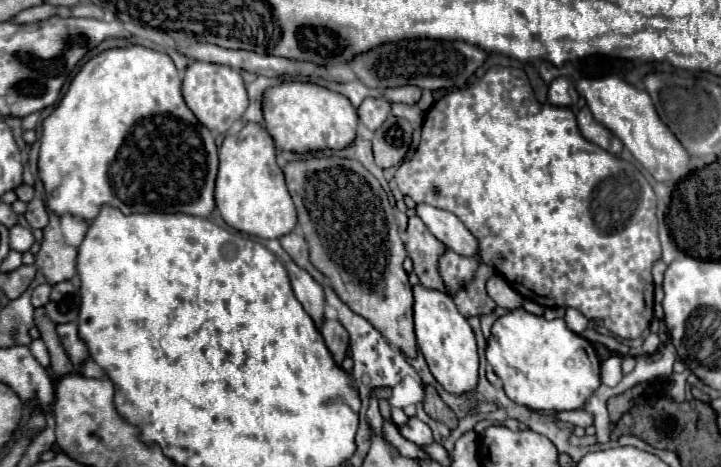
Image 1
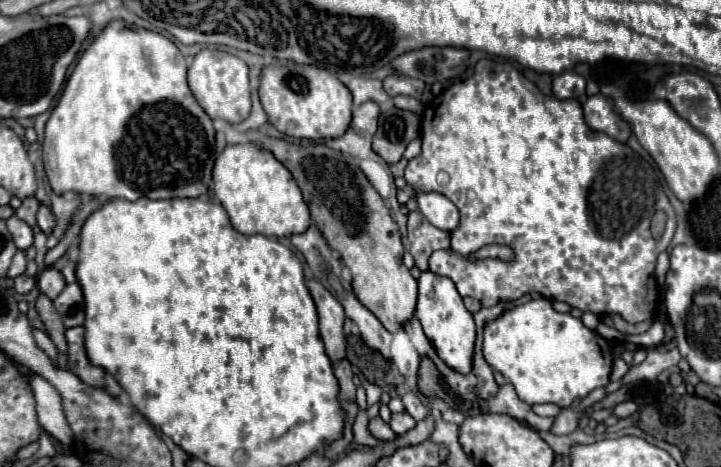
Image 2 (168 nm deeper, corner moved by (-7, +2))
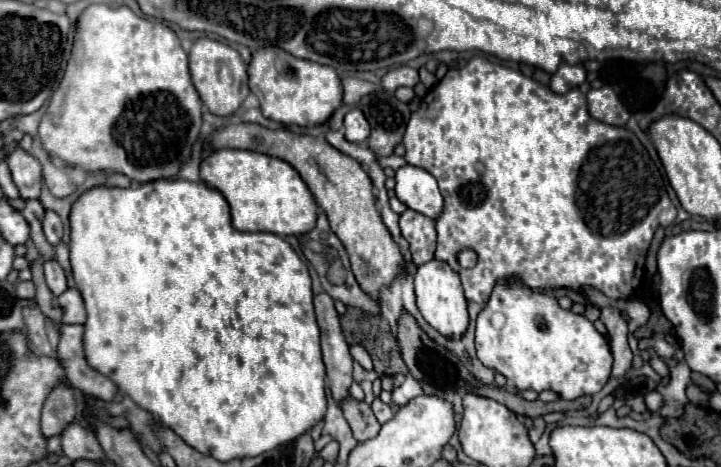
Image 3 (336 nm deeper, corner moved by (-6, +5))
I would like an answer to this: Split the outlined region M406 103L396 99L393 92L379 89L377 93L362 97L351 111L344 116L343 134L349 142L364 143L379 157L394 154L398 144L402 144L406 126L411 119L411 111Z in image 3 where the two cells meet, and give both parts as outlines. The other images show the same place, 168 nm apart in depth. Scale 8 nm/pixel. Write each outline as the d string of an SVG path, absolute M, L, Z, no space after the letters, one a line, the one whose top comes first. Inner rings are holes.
M379 89L373 95L362 97L360 102L355 105L364 112L365 119L370 124L371 132L365 145L369 146L369 149L377 155L377 158L388 157L394 154L394 150L398 144L402 144L406 126L408 126L411 119L409 105L396 99L393 92L383 89Z
M354 105L351 111L344 116L343 134L349 142L366 144L371 128L364 112Z

